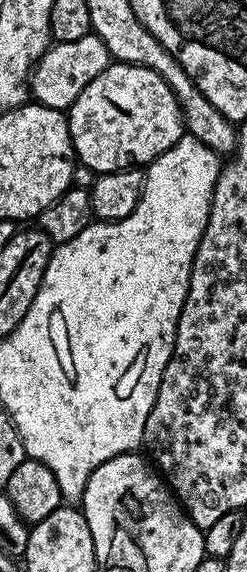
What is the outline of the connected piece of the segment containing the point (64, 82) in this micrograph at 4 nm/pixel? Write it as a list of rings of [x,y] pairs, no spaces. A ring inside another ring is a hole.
[[[94,33],[80,37],[78,41],[65,41],[48,46],[47,52],[31,68],[30,98],[42,107],[66,112],[73,105],[73,101],[77,101],[81,89],[85,89],[85,85],[89,85],[89,81],[93,81],[97,73],[110,67],[112,62],[109,49],[105,49],[103,42]]]

